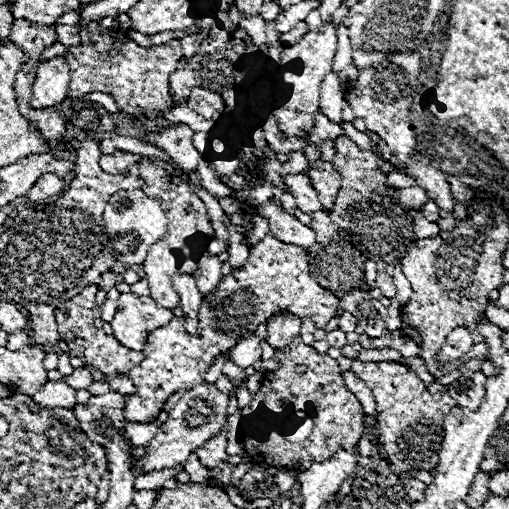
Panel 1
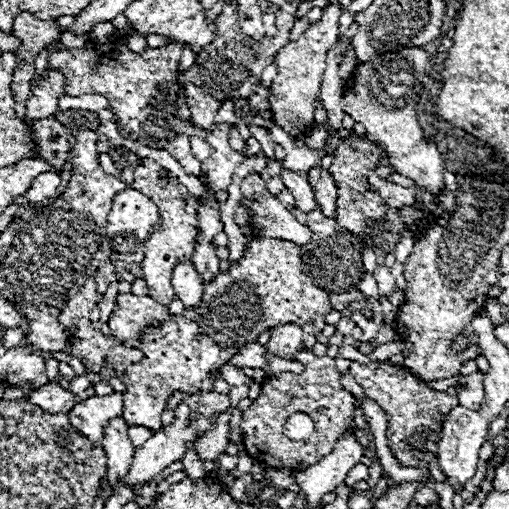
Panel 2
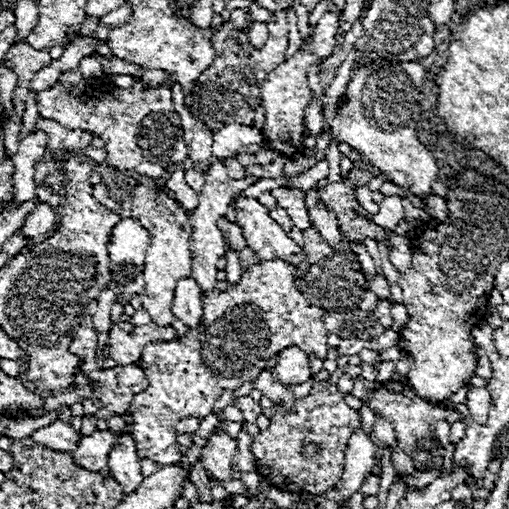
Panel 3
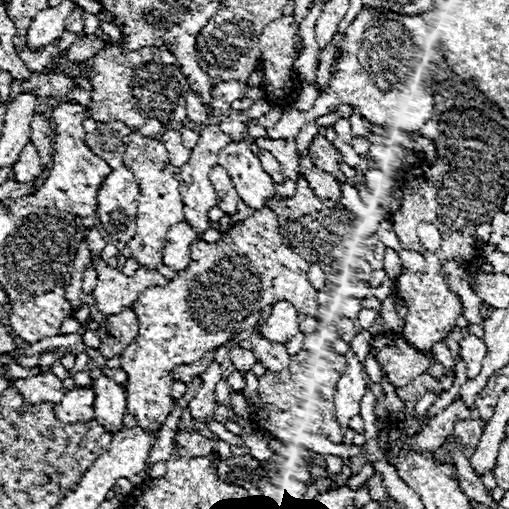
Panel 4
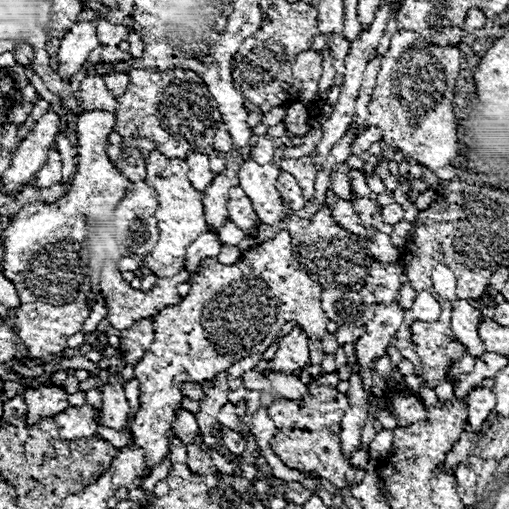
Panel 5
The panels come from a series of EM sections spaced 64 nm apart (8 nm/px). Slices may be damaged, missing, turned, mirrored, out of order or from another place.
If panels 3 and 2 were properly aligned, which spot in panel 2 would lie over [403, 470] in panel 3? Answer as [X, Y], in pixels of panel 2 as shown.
[392, 453]

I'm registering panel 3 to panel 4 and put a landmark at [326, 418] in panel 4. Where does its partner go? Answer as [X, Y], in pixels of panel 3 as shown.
[335, 474]

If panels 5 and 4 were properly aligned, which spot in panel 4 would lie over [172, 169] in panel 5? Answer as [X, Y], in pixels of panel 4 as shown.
[147, 153]

